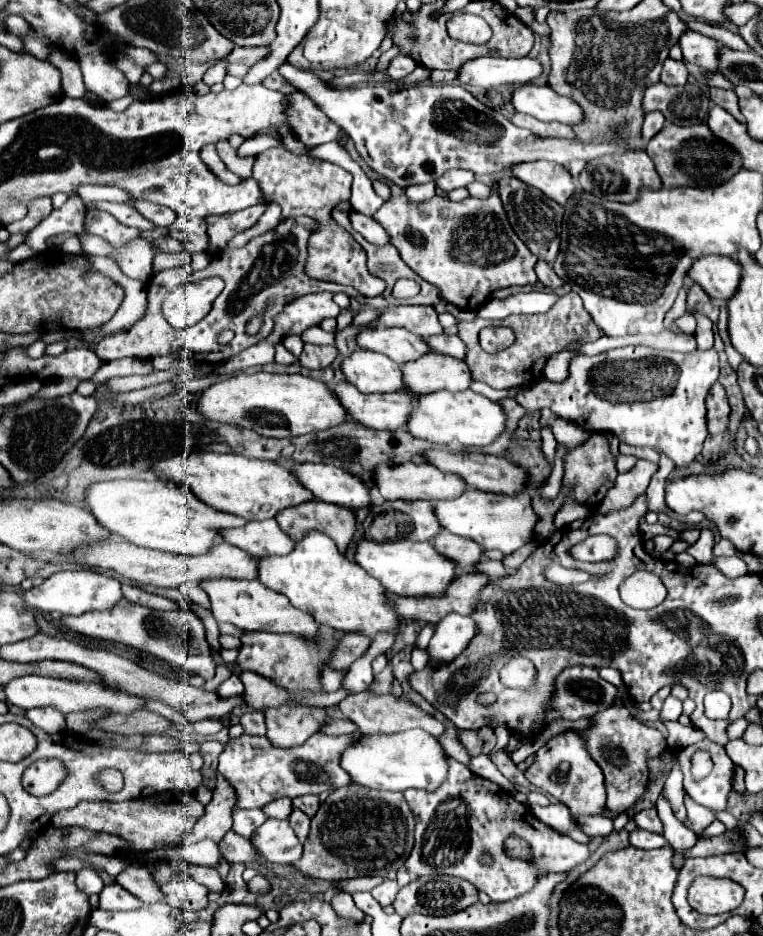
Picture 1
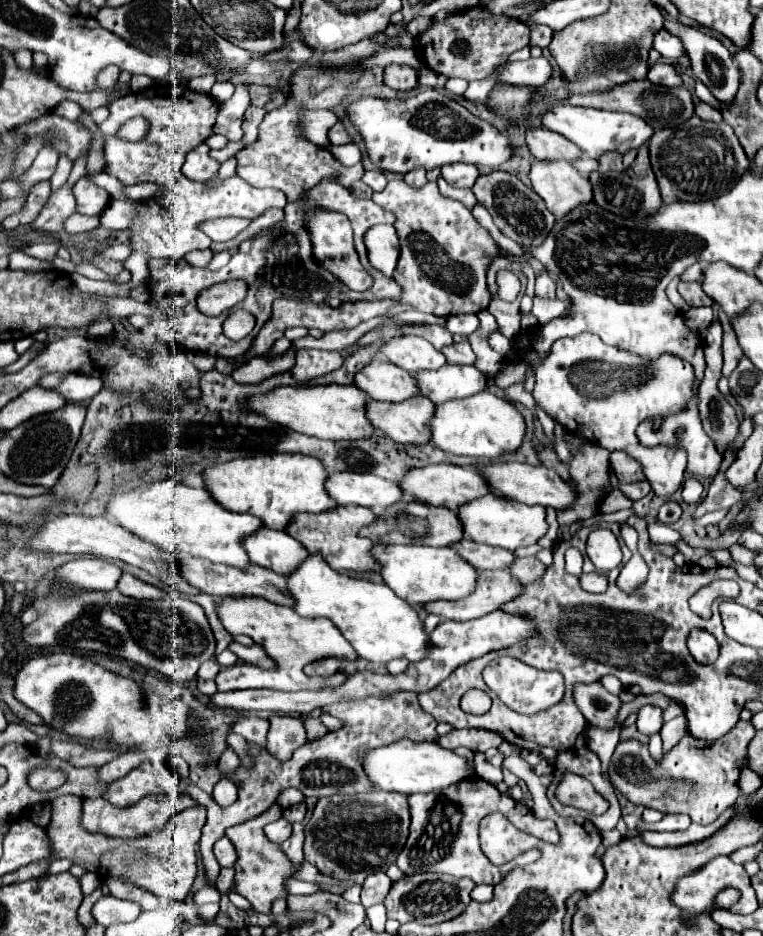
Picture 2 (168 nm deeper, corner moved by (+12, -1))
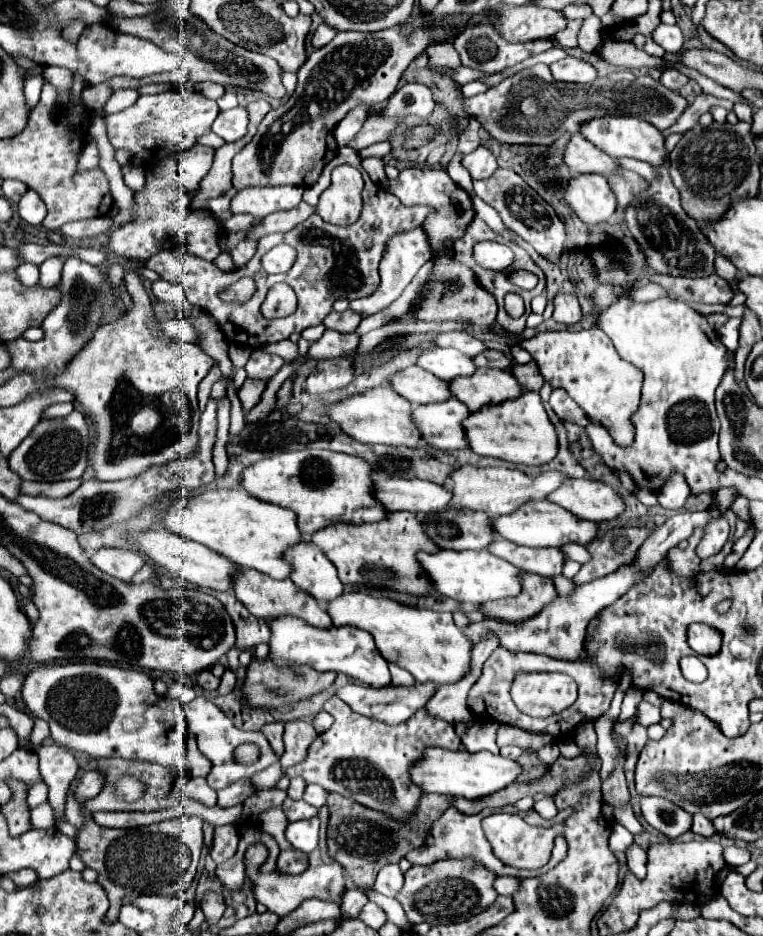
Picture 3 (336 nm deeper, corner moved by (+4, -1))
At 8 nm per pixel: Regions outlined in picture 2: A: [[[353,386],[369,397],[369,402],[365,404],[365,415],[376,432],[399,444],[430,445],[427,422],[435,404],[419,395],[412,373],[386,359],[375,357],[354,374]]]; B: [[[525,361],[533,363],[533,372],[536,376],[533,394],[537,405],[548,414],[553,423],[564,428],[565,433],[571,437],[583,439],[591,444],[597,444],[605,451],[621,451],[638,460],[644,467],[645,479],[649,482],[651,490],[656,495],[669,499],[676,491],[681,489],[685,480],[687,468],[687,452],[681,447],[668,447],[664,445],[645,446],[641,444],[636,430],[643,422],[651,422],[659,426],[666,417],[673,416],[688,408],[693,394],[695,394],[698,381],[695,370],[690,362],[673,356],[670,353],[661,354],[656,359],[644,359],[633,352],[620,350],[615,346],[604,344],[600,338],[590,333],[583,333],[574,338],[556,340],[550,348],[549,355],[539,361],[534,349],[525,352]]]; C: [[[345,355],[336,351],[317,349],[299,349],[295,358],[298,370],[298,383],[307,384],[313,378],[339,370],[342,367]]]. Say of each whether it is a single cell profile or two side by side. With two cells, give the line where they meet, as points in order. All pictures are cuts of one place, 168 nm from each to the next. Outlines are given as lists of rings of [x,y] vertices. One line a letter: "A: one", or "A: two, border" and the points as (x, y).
A: two, border (418, 395), (394, 401), (369, 399)
B: one
C: one

